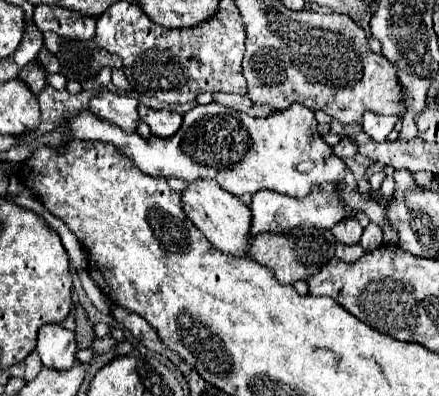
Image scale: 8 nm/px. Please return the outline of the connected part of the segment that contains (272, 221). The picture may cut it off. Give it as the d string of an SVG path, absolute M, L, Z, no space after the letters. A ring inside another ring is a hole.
M318 186L314 188L314 194L308 194L306 198L290 198L284 194L274 194L272 190L258 190L252 196L252 226L250 226L250 236L256 236L260 232L288 232L296 226L314 226L314 228L326 228L330 230L336 222L342 218L352 216L352 208L344 206L334 194L332 186Z

